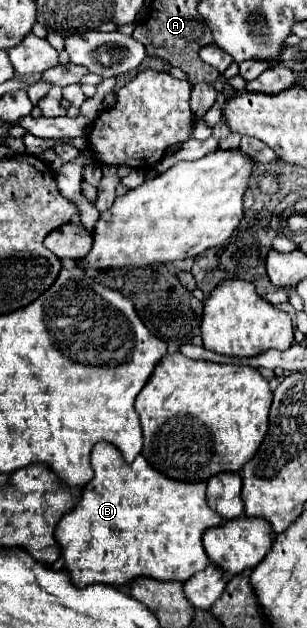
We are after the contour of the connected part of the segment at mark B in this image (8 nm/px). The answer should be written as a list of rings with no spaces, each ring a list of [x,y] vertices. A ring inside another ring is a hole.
[[[97,443],[91,453],[91,465],[95,477],[83,487],[77,507],[63,515],[55,529],[55,541],[59,543],[65,571],[75,587],[87,587],[93,583],[105,585],[129,585],[137,577],[151,577],[157,581],[189,581],[197,571],[209,565],[207,553],[201,545],[201,537],[209,527],[221,525],[223,519],[215,515],[205,501],[205,483],[179,483],[171,481],[139,455],[133,463],[125,463],[119,449],[111,443]]]

